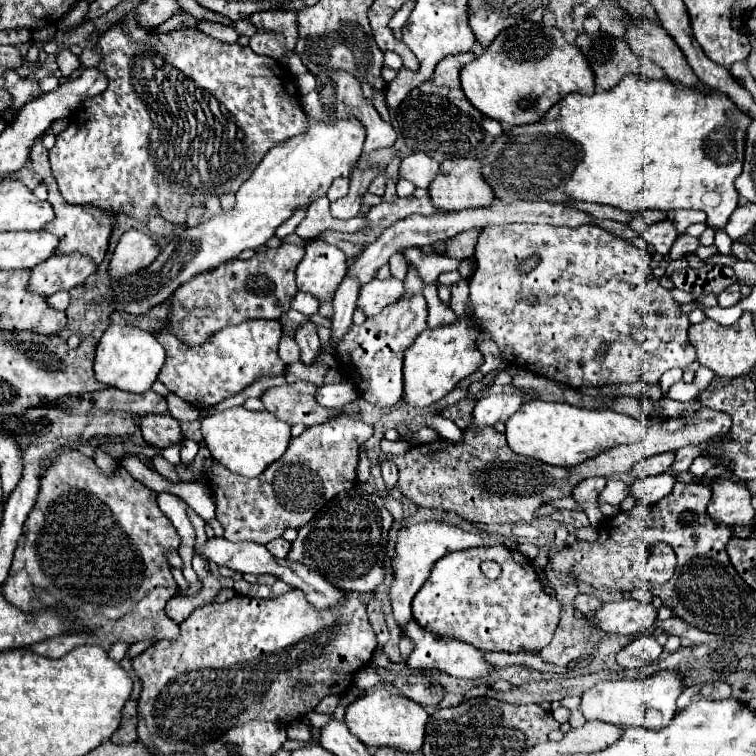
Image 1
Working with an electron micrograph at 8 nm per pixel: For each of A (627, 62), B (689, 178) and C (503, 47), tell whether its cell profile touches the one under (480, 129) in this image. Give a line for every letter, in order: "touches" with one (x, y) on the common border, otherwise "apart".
A: apart
B: touches (493, 141)
C: touches (470, 101)

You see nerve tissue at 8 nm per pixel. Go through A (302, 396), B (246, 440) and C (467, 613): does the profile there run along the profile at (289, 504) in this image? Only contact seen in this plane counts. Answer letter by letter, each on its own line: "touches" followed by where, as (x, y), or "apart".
A: touches (323, 422)
B: touches (257, 475)
C: apart

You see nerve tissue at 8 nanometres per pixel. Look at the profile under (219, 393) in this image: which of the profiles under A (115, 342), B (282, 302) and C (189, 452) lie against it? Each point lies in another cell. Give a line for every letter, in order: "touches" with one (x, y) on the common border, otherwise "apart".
A: touches (164, 351)
B: touches (214, 333)
C: apart

